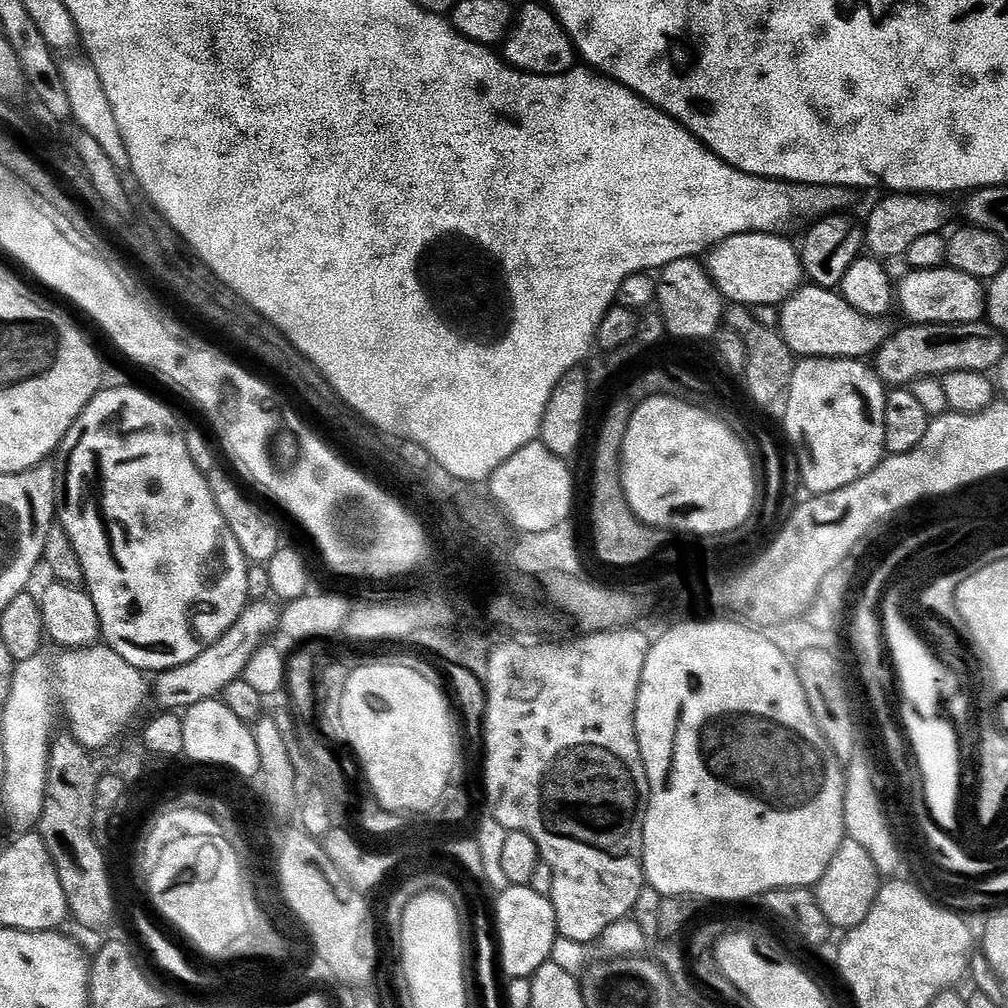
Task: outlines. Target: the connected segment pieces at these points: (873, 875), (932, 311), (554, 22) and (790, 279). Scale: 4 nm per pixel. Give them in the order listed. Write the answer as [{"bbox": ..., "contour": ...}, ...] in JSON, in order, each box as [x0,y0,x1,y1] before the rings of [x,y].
[{"bbox":[814,838,882,930],"contour":[[[845,838],[834,850],[834,858],[826,866],[826,874],[814,886],[818,906],[822,906],[822,914],[832,924],[833,929],[847,930],[858,926],[870,914],[874,902],[882,887],[882,877],[878,866],[874,866],[874,858],[858,842]]]},{"bbox":[894,266,988,325],"contour":[[[947,266],[934,270],[908,270],[898,280],[894,300],[904,311],[909,325],[913,324],[978,324],[985,319],[988,298],[985,285],[962,270]]]},{"bbox":[502,4,578,76],"contour":[[[524,4],[518,8],[508,39],[502,45],[502,59],[517,72],[526,72],[529,76],[561,76],[577,67],[578,53],[560,19],[551,8],[540,4]]]},{"bbox":[706,232,805,306],"contour":[[[744,232],[741,236],[731,236],[707,253],[706,267],[725,301],[745,306],[779,306],[801,287],[805,279],[797,245],[770,232]]]}]

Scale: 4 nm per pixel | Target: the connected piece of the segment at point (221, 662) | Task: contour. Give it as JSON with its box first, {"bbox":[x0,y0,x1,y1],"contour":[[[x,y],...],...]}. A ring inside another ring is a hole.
{"bbox":[154,599,278,710],"contour":[[[267,599],[249,603],[238,622],[234,622],[234,626],[230,626],[230,630],[226,630],[216,644],[204,648],[194,662],[159,673],[154,680],[154,700],[161,704],[159,707],[164,710],[187,710],[203,700],[217,699],[230,682],[241,679],[249,671],[253,663],[252,655],[259,650],[264,636],[277,631],[278,608],[275,608],[275,603],[268,603]]]}

